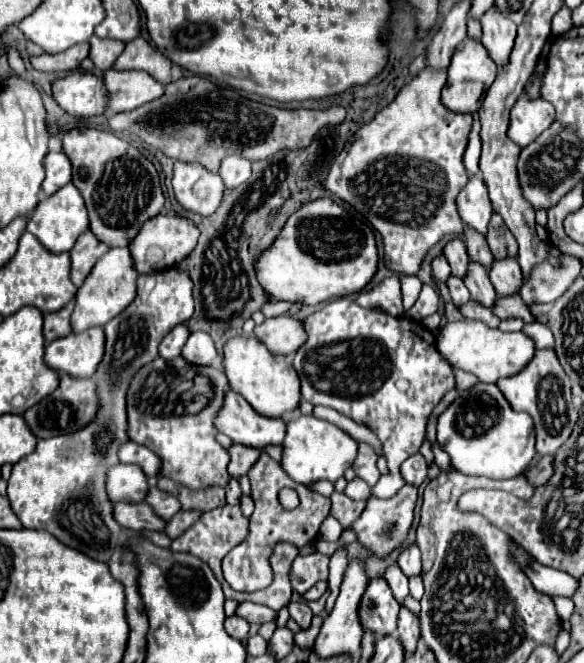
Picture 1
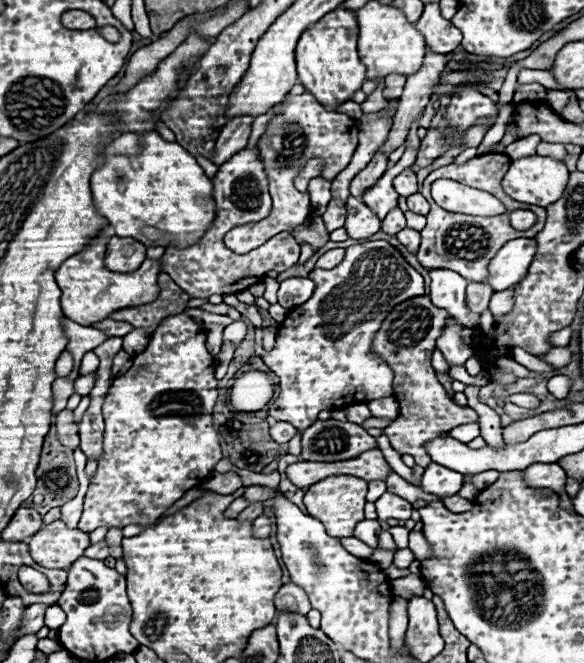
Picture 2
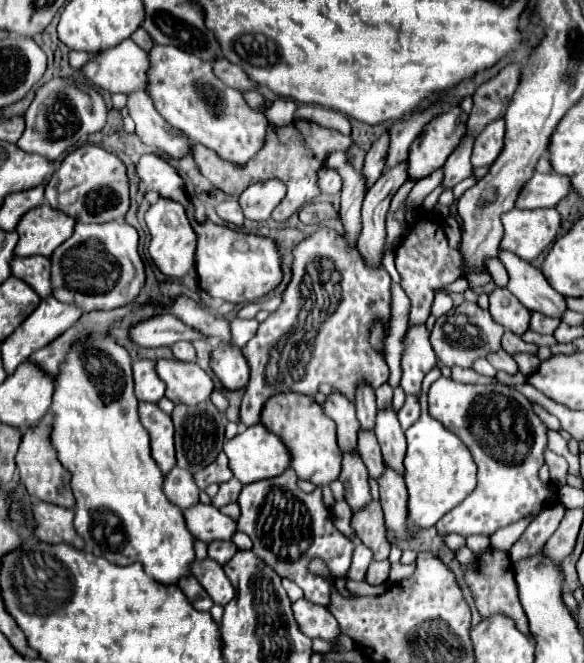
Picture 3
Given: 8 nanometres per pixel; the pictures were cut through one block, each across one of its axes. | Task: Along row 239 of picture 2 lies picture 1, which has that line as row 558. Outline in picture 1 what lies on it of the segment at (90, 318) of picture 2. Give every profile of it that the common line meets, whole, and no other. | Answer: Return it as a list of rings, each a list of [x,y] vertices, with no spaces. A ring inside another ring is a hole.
[[[168,268],[154,274],[142,274],[136,280],[136,284],[138,284],[138,294],[132,300],[132,304],[122,314],[112,318],[108,326],[104,326],[104,334],[106,334],[104,358],[98,364],[98,370],[94,374],[94,380],[98,380],[96,418],[74,434],[38,440],[36,450],[12,466],[12,476],[8,480],[8,500],[14,512],[18,514],[18,518],[22,520],[24,528],[48,530],[66,546],[76,548],[98,562],[106,562],[106,554],[112,554],[116,548],[116,524],[112,524],[116,520],[112,518],[112,502],[104,490],[104,482],[106,482],[108,470],[120,462],[118,448],[130,440],[126,432],[128,430],[128,414],[126,414],[128,382],[132,382],[132,378],[136,376],[140,368],[144,368],[148,362],[160,356],[158,344],[162,342],[164,334],[168,334],[176,324],[186,322],[194,312],[192,280],[182,270]]]

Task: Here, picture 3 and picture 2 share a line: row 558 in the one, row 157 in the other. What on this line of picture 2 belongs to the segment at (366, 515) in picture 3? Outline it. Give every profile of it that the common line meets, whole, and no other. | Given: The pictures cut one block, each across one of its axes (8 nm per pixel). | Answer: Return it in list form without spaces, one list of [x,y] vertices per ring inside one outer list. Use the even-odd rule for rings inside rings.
[[[380,154],[374,156],[372,162],[362,172],[358,172],[356,178],[352,180],[350,194],[356,196],[356,198],[360,198],[368,188],[372,188],[382,178],[382,174],[386,172],[386,164],[388,164],[388,158],[384,158]]]

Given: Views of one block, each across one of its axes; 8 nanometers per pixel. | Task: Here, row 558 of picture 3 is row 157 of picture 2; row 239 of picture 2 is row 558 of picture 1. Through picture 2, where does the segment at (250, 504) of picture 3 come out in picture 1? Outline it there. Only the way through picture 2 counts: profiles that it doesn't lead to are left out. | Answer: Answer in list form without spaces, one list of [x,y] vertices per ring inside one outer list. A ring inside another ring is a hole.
[[[260,454],[256,466],[248,472],[250,478],[250,496],[256,504],[252,516],[250,516],[250,534],[248,538],[236,546],[224,560],[222,570],[226,582],[236,591],[254,592],[268,587],[272,583],[272,566],[270,556],[276,544],[280,542],[292,542],[296,548],[304,548],[306,544],[312,544],[318,540],[318,530],[324,518],[330,512],[330,498],[308,490],[306,486],[300,486],[292,482],[286,472],[280,468],[280,462],[274,462],[268,454]],[[282,488],[292,488],[300,496],[300,504],[294,510],[286,510],[278,502],[278,492]]]

